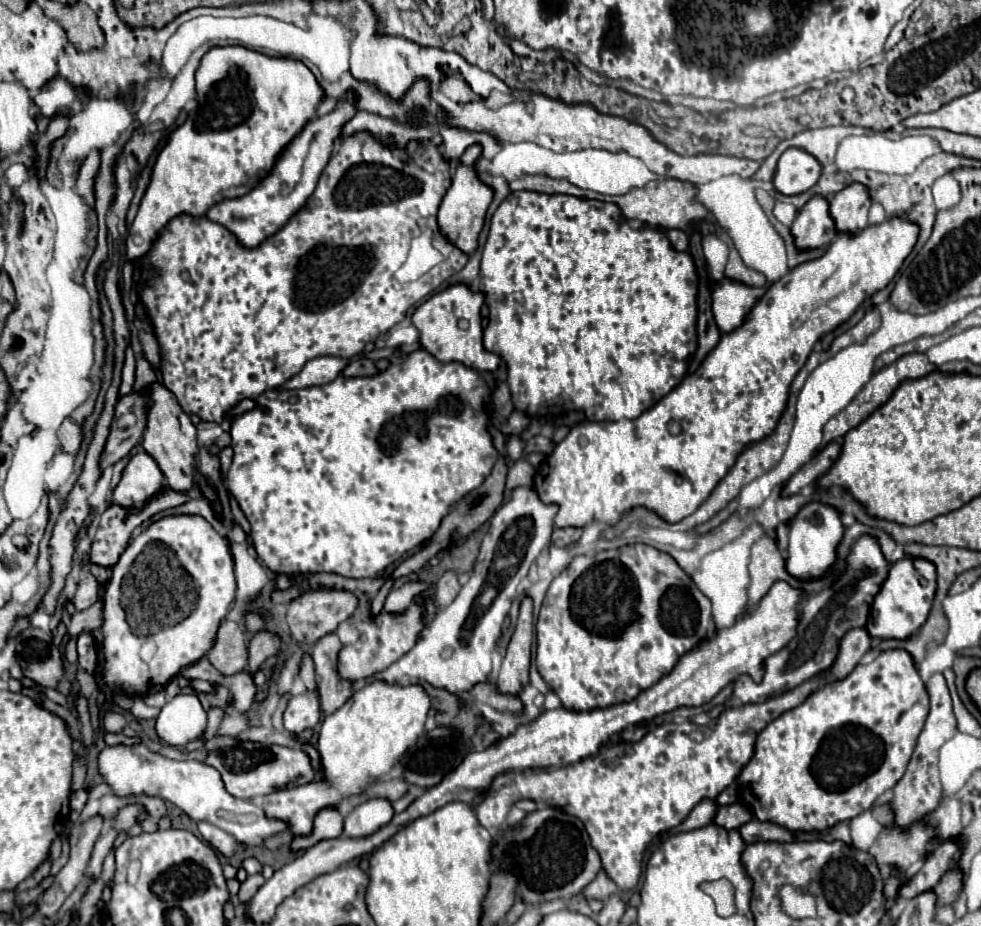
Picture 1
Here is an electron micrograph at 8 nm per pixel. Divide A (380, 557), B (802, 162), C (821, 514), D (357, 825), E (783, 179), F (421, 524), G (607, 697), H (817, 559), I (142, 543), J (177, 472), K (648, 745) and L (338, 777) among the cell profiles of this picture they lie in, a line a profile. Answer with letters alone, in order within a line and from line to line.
A F
B E
C H
D
G
I
J
K
L

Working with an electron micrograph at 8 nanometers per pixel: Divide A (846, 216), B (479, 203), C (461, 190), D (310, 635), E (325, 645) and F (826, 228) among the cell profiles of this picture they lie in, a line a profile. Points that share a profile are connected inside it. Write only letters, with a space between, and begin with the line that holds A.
A
B C
D
E
F

